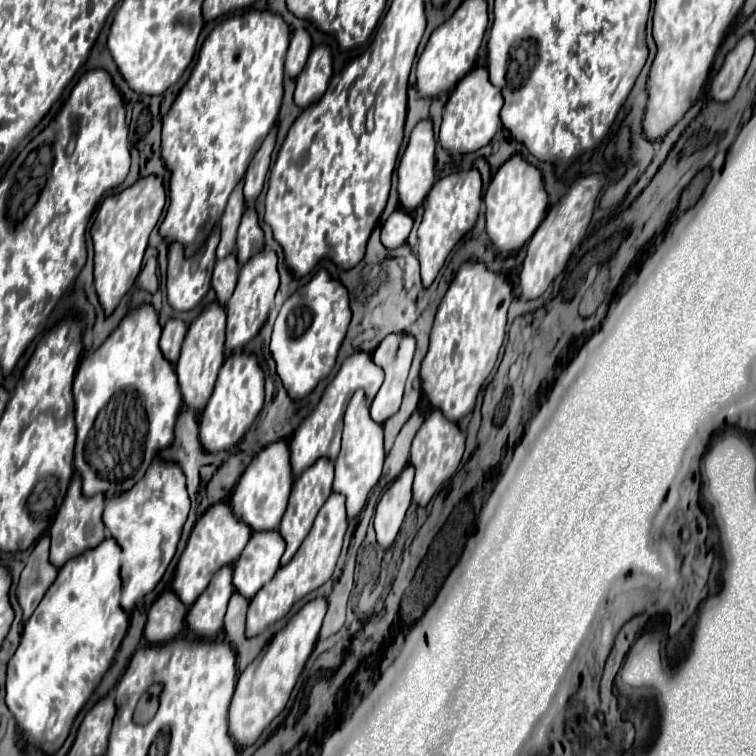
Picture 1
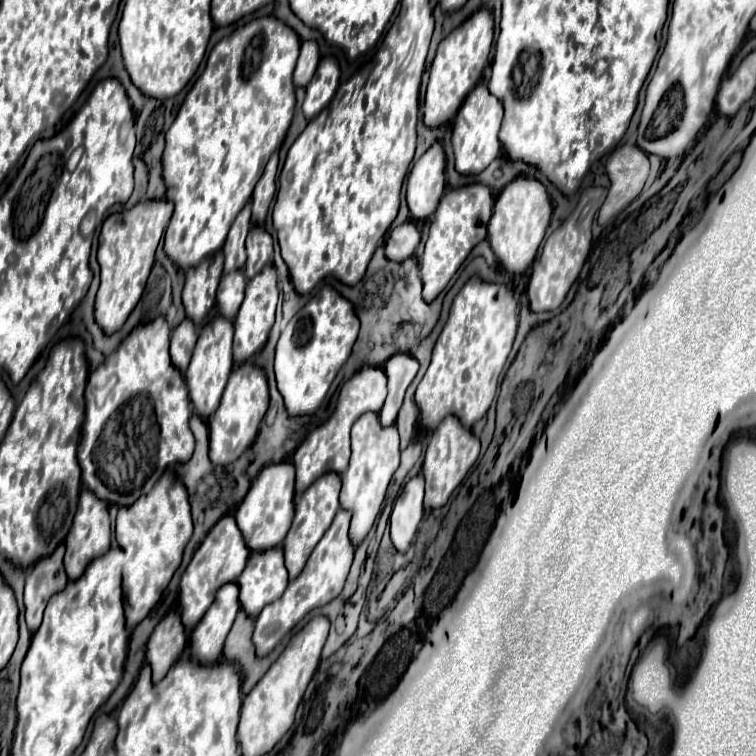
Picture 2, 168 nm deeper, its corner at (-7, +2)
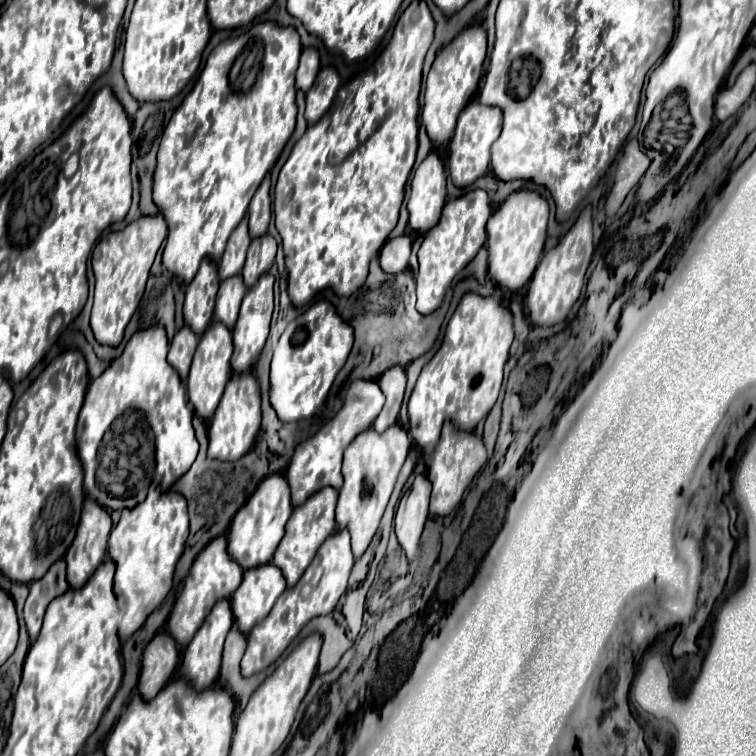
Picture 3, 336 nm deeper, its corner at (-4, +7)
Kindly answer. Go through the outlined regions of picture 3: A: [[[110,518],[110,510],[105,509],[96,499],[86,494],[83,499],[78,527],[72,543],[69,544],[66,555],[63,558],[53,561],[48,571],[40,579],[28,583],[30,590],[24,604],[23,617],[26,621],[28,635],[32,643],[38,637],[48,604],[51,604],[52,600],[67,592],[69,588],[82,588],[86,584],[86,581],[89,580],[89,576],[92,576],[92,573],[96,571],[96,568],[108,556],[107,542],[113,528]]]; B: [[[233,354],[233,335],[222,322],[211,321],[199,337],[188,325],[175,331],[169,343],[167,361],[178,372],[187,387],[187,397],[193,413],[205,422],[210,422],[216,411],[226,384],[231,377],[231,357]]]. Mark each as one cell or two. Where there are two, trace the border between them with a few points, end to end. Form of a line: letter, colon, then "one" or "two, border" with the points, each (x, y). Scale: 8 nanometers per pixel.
A: two, border (63, 558), (66, 565), (66, 578), (70, 587)
B: two, border (199, 337), (195, 350), (192, 353), (186, 383)

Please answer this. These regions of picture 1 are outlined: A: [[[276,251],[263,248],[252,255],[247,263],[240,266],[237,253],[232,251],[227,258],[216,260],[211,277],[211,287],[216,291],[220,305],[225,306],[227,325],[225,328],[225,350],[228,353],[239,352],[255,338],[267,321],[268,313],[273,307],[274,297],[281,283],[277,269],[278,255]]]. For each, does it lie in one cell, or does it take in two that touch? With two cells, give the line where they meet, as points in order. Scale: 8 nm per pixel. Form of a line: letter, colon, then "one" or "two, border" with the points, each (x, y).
A: two, border (241, 266), (238, 271), (237, 281), (225, 302), (225, 306)

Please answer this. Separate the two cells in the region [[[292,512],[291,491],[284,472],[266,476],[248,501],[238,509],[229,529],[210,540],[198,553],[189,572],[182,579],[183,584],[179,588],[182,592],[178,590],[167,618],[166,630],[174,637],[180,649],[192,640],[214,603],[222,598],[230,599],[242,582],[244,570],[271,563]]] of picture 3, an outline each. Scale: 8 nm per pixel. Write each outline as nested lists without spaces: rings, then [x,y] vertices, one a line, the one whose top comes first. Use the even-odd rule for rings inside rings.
[[[284,472],[264,477],[248,501],[238,509],[226,531],[228,553],[244,570],[271,563],[273,554],[285,534],[285,527],[292,512],[291,491]]]
[[[226,532],[210,540],[208,545],[198,553],[189,572],[182,579],[183,584],[179,588],[182,589],[182,592],[178,590],[172,611],[167,618],[166,630],[174,637],[180,649],[186,647],[192,640],[210,613],[210,609],[213,608],[214,603],[222,598],[230,599],[242,582],[243,573],[242,566],[228,553]]]

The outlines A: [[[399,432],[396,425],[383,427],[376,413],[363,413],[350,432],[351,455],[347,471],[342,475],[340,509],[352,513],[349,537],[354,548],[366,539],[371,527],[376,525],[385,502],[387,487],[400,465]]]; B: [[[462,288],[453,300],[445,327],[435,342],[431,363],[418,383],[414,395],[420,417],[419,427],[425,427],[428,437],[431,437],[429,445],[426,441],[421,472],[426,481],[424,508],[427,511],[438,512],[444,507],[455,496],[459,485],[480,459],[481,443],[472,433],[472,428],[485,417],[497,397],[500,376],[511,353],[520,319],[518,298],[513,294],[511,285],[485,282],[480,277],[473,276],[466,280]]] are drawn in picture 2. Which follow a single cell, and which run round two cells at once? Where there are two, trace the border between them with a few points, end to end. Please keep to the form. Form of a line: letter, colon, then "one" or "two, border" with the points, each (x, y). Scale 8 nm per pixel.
A: one
B: two, border (471, 430), (466, 428), (456, 416), (449, 413), (428, 433)

